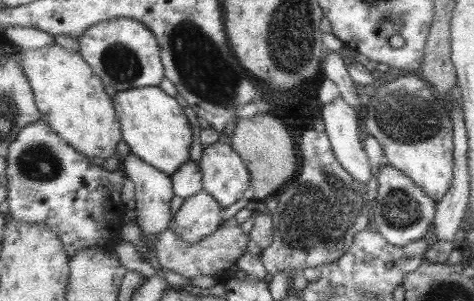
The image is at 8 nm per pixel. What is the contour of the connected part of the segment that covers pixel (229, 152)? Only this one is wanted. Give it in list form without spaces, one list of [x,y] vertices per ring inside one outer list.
[[[218,142],[203,149],[198,164],[203,173],[203,190],[214,196],[222,209],[226,210],[243,199],[249,172],[244,168],[242,157],[230,144]]]

